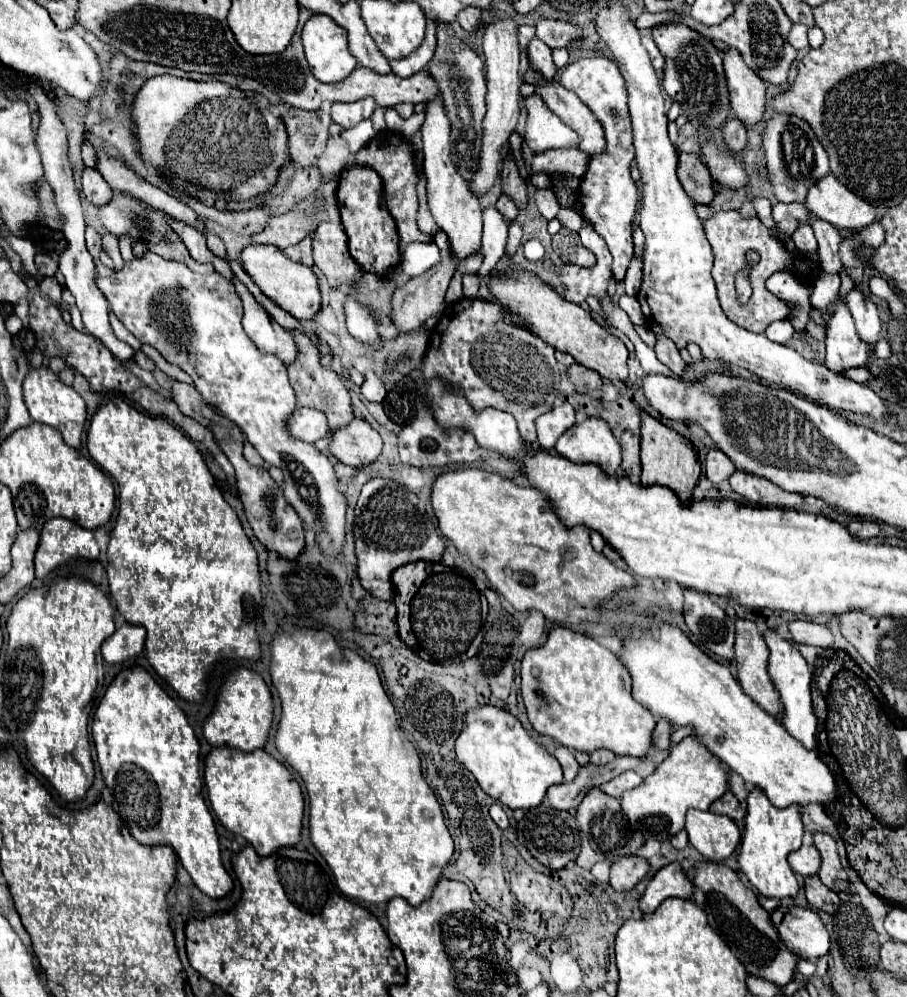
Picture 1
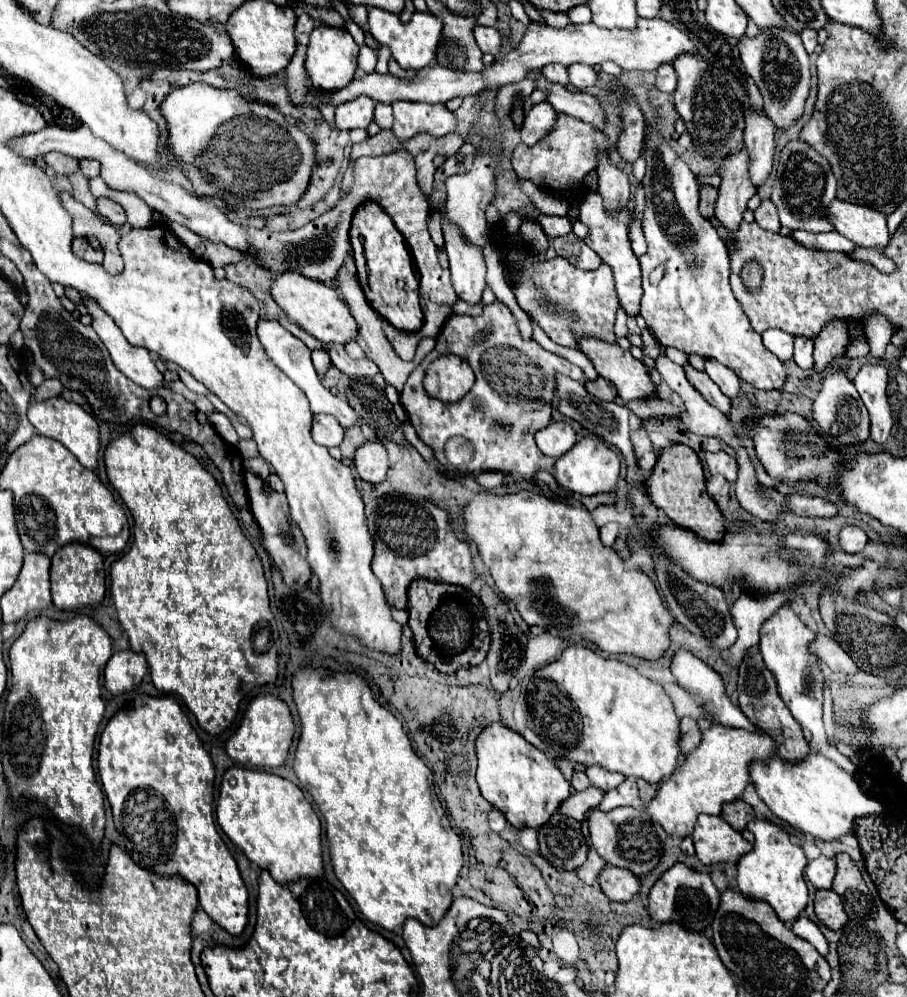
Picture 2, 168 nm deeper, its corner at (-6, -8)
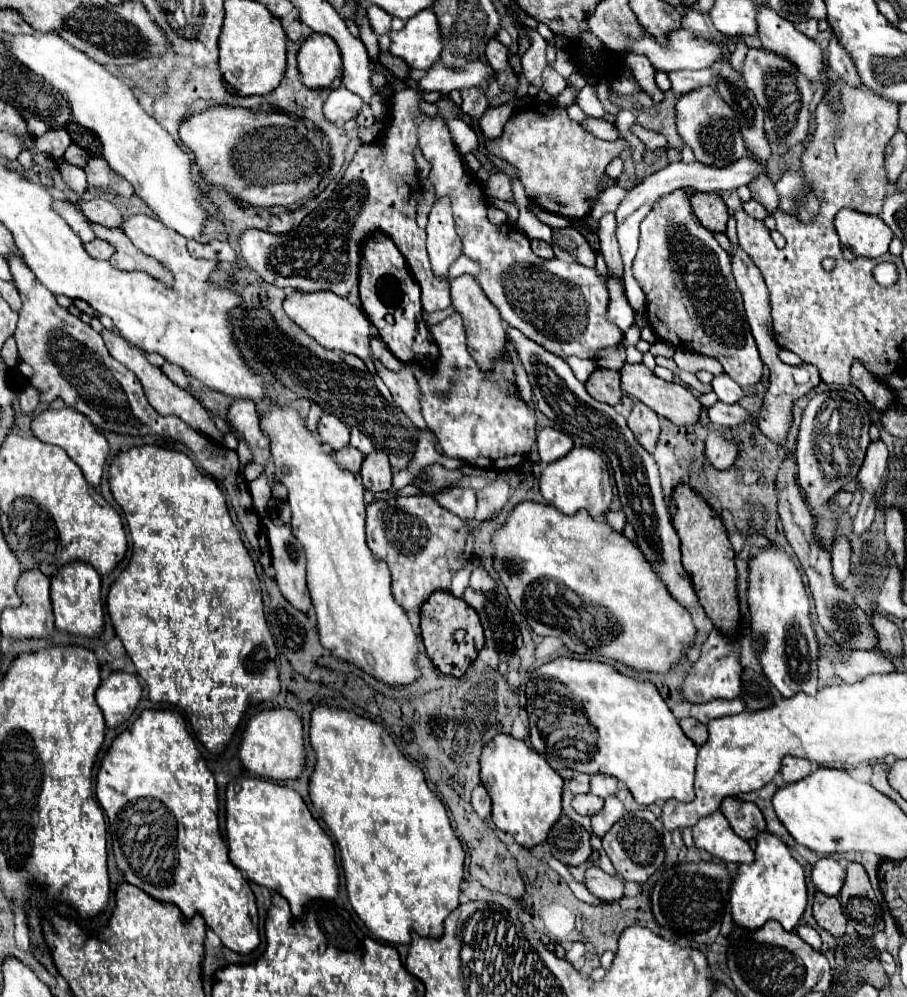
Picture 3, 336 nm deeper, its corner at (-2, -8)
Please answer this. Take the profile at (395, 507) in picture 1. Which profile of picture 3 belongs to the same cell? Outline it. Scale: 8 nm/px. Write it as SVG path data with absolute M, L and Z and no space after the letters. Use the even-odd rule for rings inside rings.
M428 495L396 497L394 503L374 501L366 507L366 543L392 571L392 593L406 609L420 609L436 591L448 591L456 571L472 557L472 531L468 521L440 507Z

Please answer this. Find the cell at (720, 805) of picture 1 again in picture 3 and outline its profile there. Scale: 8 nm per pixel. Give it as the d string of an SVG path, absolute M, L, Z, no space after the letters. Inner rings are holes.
M728 797L722 801L720 811L728 819L734 833L738 833L742 839L754 839L758 833L766 831L766 821L760 809L754 803L740 801L734 797Z

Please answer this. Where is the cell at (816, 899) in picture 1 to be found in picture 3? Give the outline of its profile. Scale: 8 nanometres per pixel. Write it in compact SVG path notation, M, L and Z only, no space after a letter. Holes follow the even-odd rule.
M824 893L814 895L814 917L820 927L824 927L830 935L842 937L846 933L846 917L842 913L840 901L836 897L828 897Z

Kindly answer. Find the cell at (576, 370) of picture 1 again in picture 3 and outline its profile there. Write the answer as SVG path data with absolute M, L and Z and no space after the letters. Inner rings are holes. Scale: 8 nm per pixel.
M596 369L586 381L586 389L596 401L602 401L608 405L618 405L624 395L620 387L620 373L610 369Z

